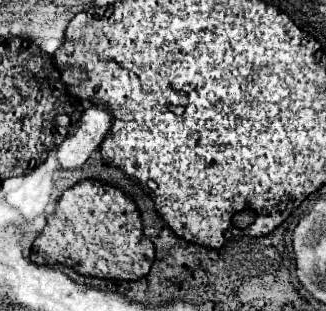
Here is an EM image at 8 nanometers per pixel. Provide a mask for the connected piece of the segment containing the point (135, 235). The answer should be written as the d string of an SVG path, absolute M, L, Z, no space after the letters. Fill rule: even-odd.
M97 180L77 182L65 190L45 230L37 236L31 260L45 266L69 266L83 276L105 280L139 280L155 258L153 242L143 236L137 206L111 184Z

